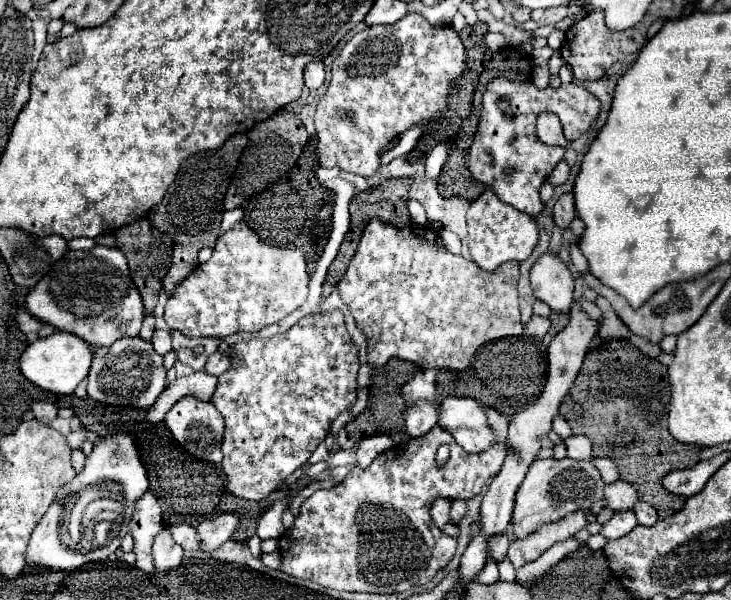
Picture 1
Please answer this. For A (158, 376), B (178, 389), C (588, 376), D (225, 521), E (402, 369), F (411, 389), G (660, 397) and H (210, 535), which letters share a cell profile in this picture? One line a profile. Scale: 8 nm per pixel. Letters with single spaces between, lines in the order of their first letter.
A
B
C G
D H
E
F

